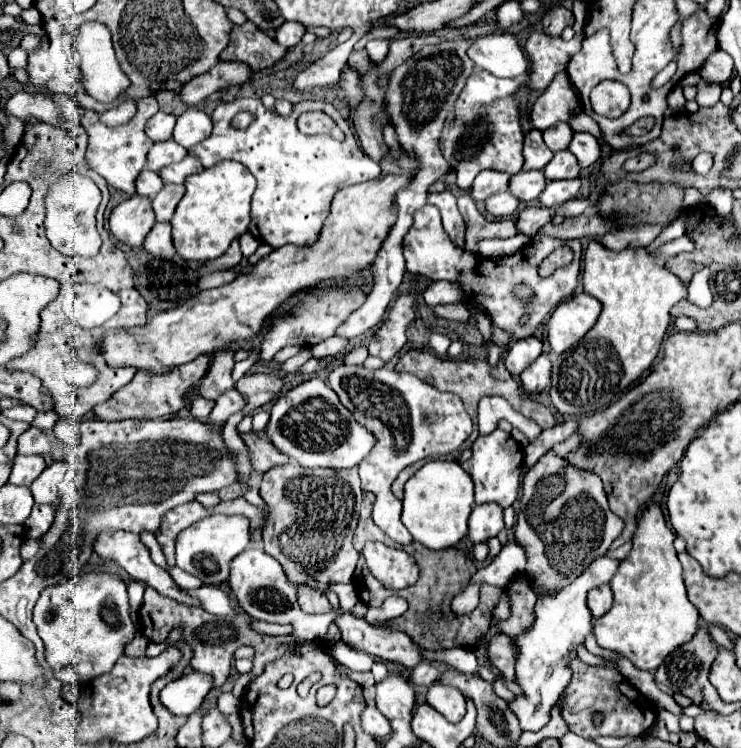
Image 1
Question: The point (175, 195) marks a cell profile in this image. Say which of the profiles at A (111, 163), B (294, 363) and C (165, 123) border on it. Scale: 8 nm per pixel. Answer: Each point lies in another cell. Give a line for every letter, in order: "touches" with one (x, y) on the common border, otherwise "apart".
A: apart
B: apart
C: apart

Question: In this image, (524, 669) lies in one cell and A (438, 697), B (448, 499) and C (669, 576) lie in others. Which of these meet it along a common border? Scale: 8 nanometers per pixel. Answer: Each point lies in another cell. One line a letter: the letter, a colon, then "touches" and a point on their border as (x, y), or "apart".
A: apart
B: apart
C: touches (615, 573)

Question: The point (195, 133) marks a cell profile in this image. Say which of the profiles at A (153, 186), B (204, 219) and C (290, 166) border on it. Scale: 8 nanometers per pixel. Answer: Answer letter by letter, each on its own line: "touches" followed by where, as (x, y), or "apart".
A: apart
B: apart
C: touches (209, 133)

